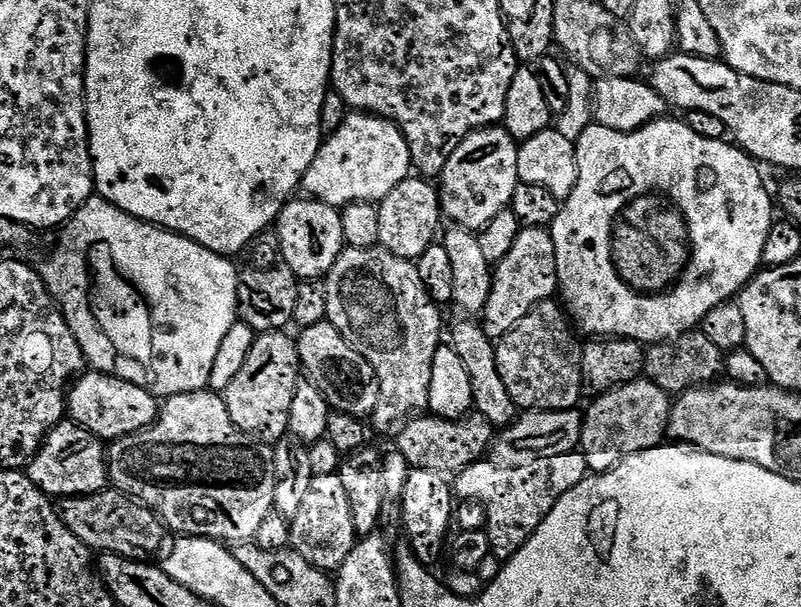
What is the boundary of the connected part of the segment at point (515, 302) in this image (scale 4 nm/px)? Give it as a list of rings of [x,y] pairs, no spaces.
[[[524,228],[514,242],[514,250],[495,265],[491,273],[491,288],[482,313],[482,327],[489,337],[503,336],[513,328],[535,304],[557,295],[556,251],[552,233],[547,228]]]

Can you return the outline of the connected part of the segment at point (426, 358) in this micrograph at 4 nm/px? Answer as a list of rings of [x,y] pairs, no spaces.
[[[345,247],[339,258],[334,262],[334,266],[328,271],[326,277],[328,283],[328,297],[325,298],[324,304],[328,307],[326,319],[337,328],[342,334],[342,338],[346,338],[346,342],[350,342],[350,346],[362,358],[366,358],[366,362],[370,362],[372,368],[432,368],[434,354],[437,348],[442,344],[442,328],[440,332],[440,312],[437,301],[431,300],[428,296],[422,278],[418,274],[416,264],[406,258],[398,258],[394,254],[390,254],[390,250],[381,248],[349,248]]]

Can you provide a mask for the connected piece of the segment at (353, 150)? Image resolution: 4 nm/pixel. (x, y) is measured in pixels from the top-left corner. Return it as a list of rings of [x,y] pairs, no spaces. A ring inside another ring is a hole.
[[[352,110],[343,117],[337,132],[327,137],[320,145],[320,152],[314,158],[310,169],[313,190],[311,193],[318,198],[333,198],[332,196],[383,198],[386,194],[390,194],[390,190],[394,190],[394,186],[398,186],[398,182],[409,179],[412,171],[410,146],[395,120],[384,114]]]

